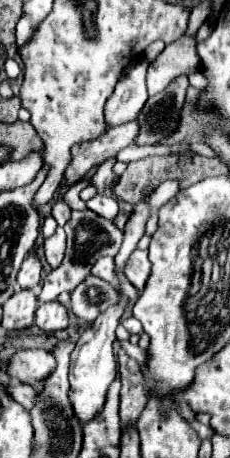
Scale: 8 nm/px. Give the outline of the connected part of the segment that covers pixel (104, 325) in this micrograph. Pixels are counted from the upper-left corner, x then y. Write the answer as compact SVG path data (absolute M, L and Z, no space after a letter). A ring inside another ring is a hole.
M121 295L121 303L117 307L107 309L99 319L91 325L91 329L85 329L71 353L71 365L69 365L69 399L73 405L75 415L81 421L89 421L97 415L97 411L105 403L105 393L109 383L117 377L117 363L113 357L113 341L115 341L115 329L119 325L119 319L123 315L123 309L127 305L127 297Z

